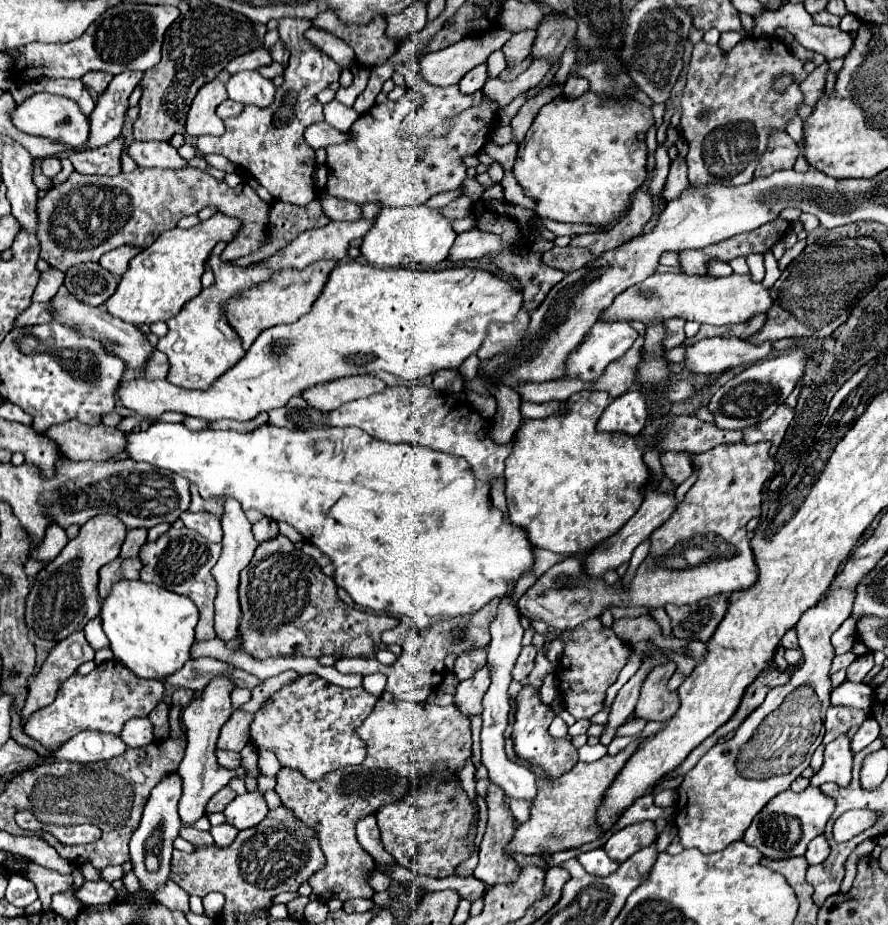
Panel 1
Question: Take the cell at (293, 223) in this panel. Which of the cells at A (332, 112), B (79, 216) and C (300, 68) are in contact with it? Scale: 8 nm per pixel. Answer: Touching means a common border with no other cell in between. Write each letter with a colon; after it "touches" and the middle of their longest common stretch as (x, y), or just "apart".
A: apart
B: touches (263, 243)
C: touches (295, 204)

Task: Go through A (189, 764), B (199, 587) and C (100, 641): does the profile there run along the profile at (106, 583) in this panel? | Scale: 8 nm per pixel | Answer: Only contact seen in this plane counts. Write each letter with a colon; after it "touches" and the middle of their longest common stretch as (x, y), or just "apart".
A: apart
B: touches (141, 569)
C: apart

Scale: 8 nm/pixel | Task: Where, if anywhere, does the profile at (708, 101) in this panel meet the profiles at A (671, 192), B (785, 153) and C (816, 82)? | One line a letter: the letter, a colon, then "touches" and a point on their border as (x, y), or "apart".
A: touches (686, 172)
B: touches (766, 150)
C: touches (801, 89)

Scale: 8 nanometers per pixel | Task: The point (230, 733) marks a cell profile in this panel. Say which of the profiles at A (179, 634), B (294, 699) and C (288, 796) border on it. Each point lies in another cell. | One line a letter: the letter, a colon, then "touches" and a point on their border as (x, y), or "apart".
A: apart
B: touches (248, 727)
C: apart

